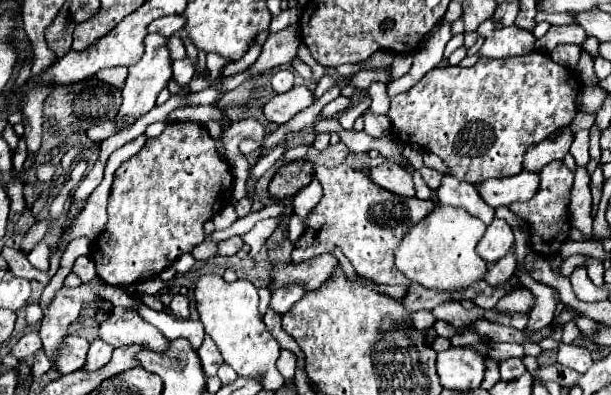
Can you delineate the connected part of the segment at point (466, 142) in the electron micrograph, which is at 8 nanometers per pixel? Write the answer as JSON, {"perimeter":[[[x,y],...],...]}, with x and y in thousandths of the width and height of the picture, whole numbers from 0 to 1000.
{"perimeter":[[[894,132],[828,147],[789,142],[773,172],[733,167],[697,182],[671,228],[642,248],[635,304],[642,314],[642,339],[658,359],[704,380],[740,425],[740,441],[750,456],[782,466],[799,451],[825,451],[854,435],[854,400],[864,370],[874,370],[910,329],[933,319],[946,284],[943,223],[949,223],[949,208],[939,182],[910,162]]]}

